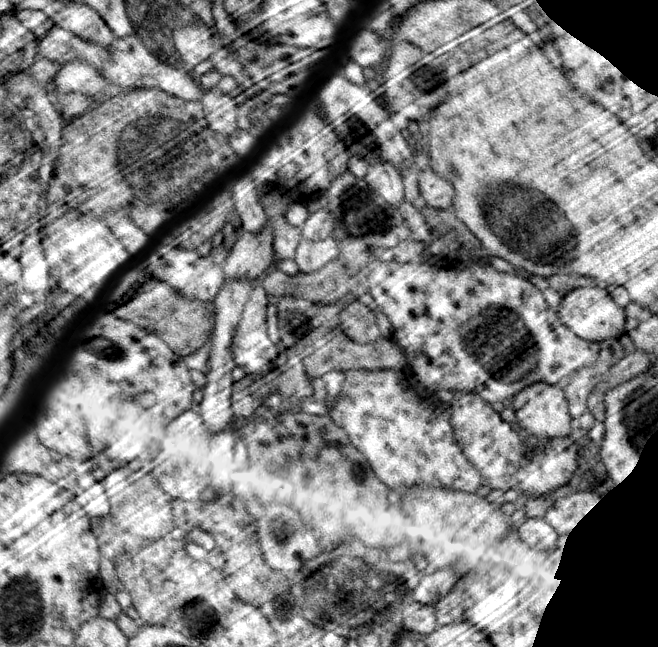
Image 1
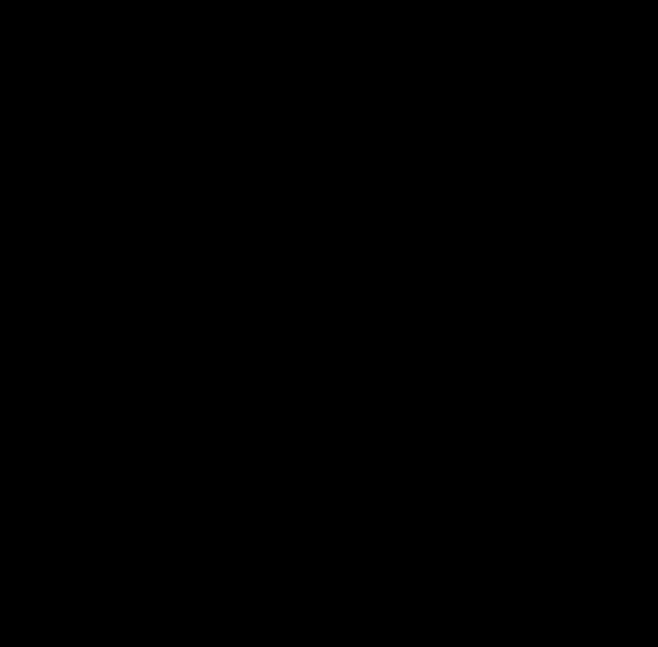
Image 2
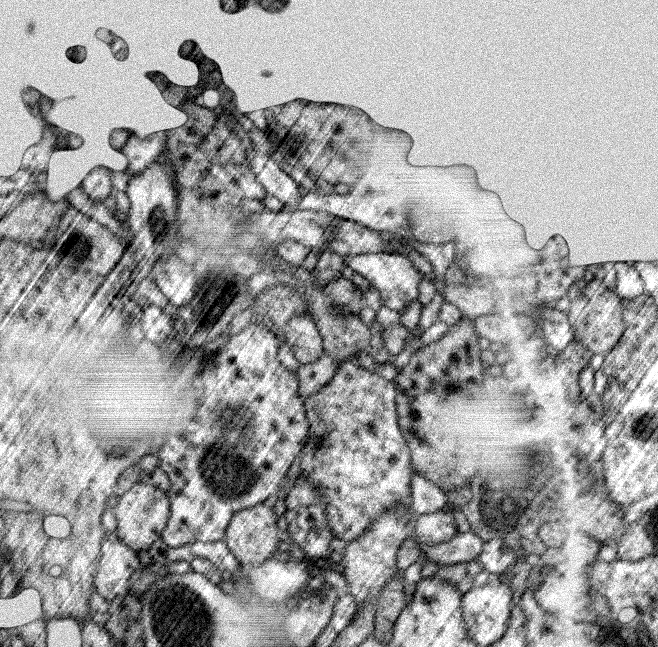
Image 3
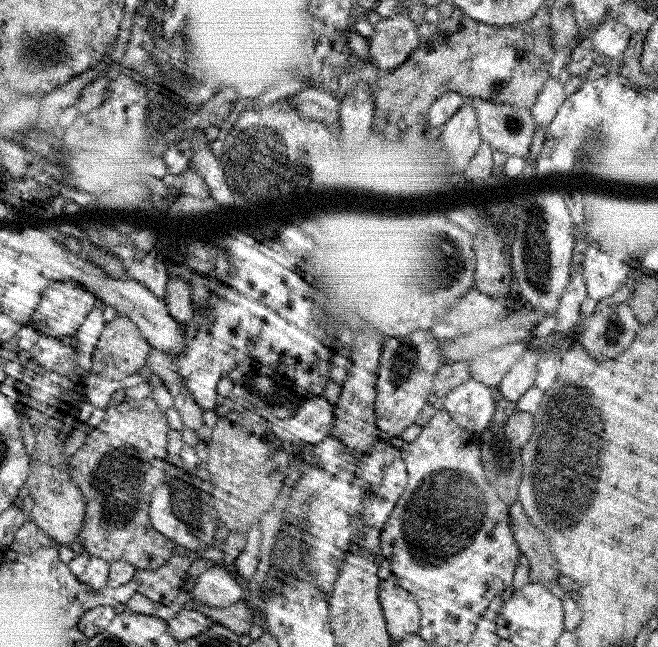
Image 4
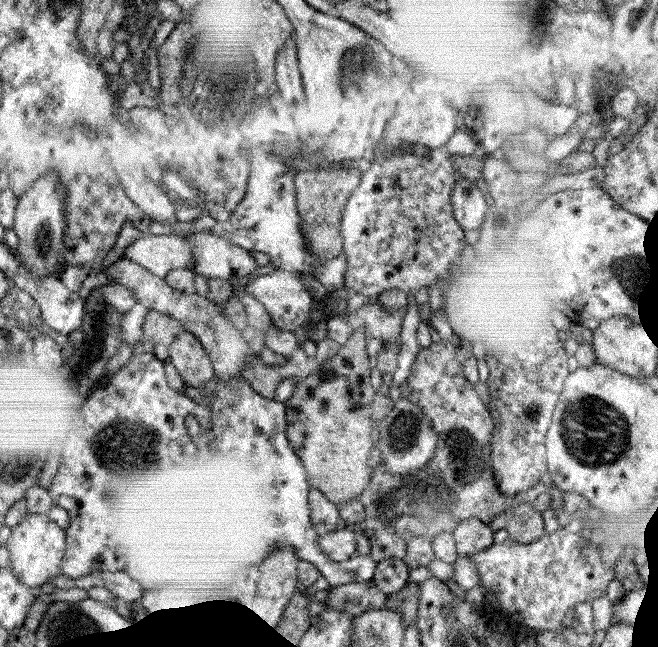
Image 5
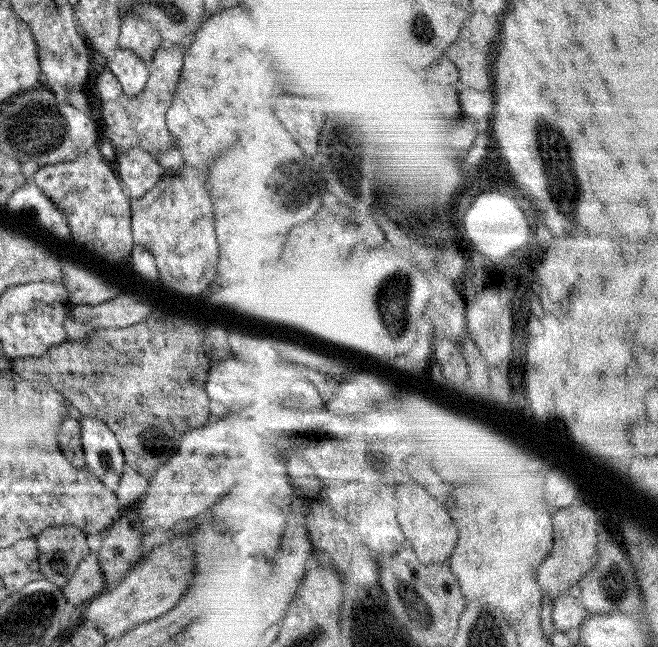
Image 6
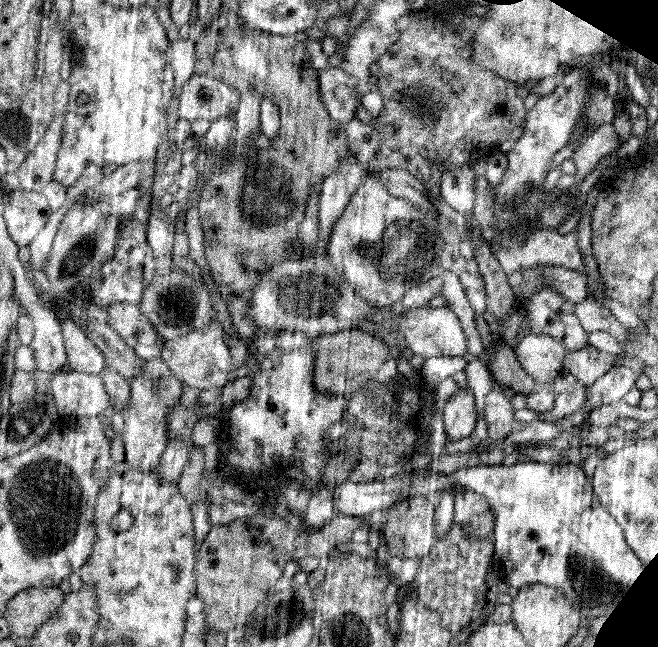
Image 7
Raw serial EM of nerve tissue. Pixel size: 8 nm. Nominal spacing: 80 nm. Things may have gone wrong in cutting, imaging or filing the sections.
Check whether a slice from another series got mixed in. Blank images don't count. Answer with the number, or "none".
6

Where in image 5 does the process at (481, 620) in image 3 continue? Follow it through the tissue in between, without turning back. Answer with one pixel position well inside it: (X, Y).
(377, 638)

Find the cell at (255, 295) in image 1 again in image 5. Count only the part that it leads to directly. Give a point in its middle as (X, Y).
(267, 220)

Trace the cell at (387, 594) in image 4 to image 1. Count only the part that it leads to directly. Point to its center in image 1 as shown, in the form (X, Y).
(542, 409)

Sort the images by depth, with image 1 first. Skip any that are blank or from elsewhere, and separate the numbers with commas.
1, 3, 5, 7, 4

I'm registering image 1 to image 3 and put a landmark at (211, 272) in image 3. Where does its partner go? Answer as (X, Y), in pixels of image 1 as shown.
(356, 198)

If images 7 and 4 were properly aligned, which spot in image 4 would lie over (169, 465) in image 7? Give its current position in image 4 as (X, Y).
(358, 420)

